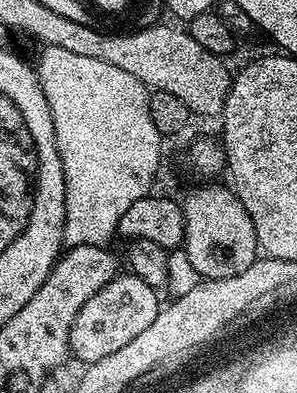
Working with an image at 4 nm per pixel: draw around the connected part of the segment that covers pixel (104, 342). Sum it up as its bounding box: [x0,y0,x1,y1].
[68,274,162,360]

